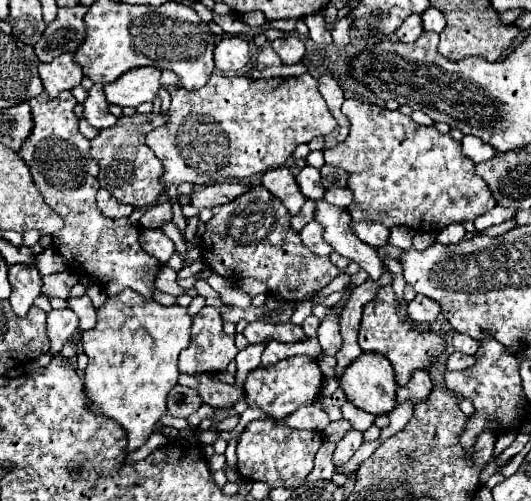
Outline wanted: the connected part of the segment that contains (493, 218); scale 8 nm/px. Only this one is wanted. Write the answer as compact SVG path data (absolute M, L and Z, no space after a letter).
M495 206L495 208L491 208L491 210L487 210L485 214L479 214L479 216L475 218L475 228L481 232L481 230L487 228L487 226L507 222L513 214L515 214L513 208L501 208L501 206Z

